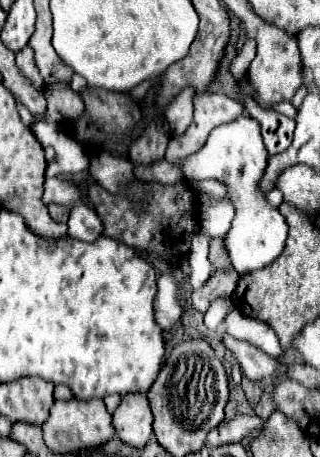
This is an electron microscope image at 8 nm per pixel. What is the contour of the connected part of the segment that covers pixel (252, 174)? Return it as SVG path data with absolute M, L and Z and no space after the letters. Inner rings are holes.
M241 114L233 122L217 126L211 134L207 144L191 156L183 166L183 174L187 178L217 178L227 184L227 196L233 200L235 218L233 226L225 236L225 244L229 250L231 264L239 274L249 274L251 270L259 270L271 264L285 248L287 242L287 222L277 208L271 208L265 202L265 194L257 188L259 178L267 166L267 150L261 138L261 126L255 118Z

